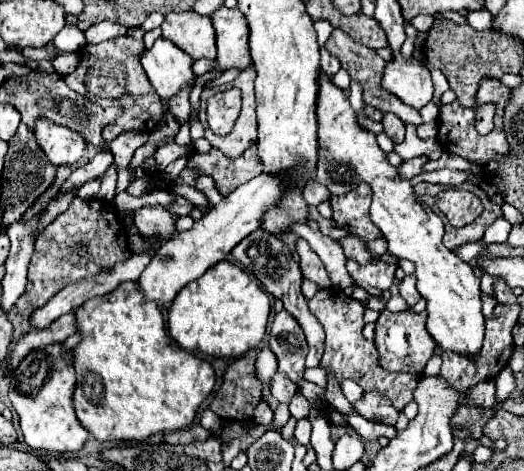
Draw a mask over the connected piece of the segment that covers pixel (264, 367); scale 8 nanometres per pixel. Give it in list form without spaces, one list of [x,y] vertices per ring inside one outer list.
[[[263,347],[259,349],[259,355],[257,355],[257,363],[255,363],[257,371],[259,371],[259,377],[261,381],[265,383],[265,397],[271,405],[271,409],[275,409],[279,405],[279,401],[275,401],[269,393],[269,383],[271,383],[271,377],[273,377],[273,371],[277,371],[277,361],[275,361],[275,353],[271,353],[269,347]]]

